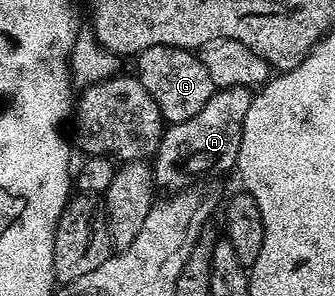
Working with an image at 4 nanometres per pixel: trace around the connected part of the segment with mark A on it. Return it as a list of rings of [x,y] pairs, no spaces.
[[[246,87],[218,89],[206,101],[199,113],[190,121],[165,126],[164,136],[154,156],[154,174],[157,188],[175,193],[193,186],[195,179],[207,175],[224,175],[235,168],[238,149],[242,145],[242,125],[246,121],[246,109],[250,109],[253,92]]]

